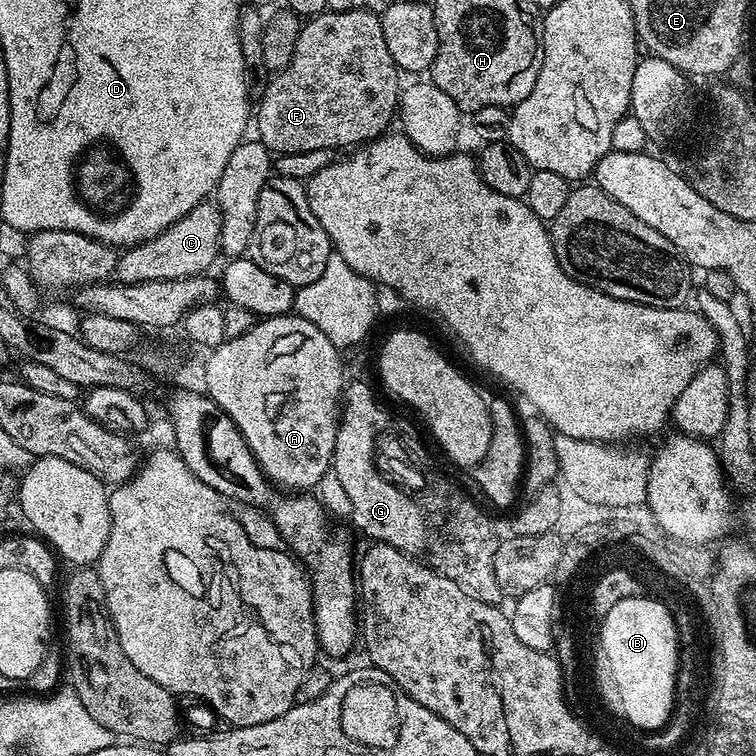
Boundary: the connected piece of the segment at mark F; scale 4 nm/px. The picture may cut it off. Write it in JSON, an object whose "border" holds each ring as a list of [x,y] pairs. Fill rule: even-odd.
{"border":[[[348,8],[345,12],[332,12],[325,10],[319,16],[313,16],[301,27],[298,34],[298,42],[294,46],[294,58],[290,58],[290,66],[286,66],[281,72],[275,73],[271,77],[272,81],[268,84],[268,89],[264,92],[260,104],[254,108],[254,132],[268,148],[269,152],[281,156],[298,154],[300,151],[322,150],[323,148],[332,148],[342,150],[342,148],[351,149],[353,146],[363,146],[369,140],[376,140],[389,131],[388,123],[397,115],[398,105],[401,100],[402,73],[396,67],[394,58],[390,58],[390,50],[386,50],[386,37],[382,34],[382,22],[379,15],[374,11],[367,12],[364,8]]]}

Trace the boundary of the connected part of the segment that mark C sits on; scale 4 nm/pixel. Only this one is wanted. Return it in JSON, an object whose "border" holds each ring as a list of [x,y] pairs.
{"border":[[[205,202],[194,206],[165,232],[141,244],[125,247],[116,262],[115,279],[121,284],[137,284],[143,280],[177,280],[199,276],[209,271],[220,250],[220,211],[215,203]]]}

